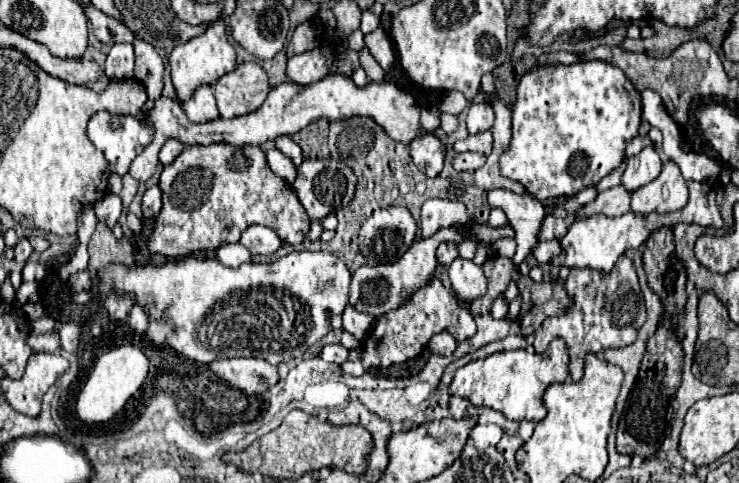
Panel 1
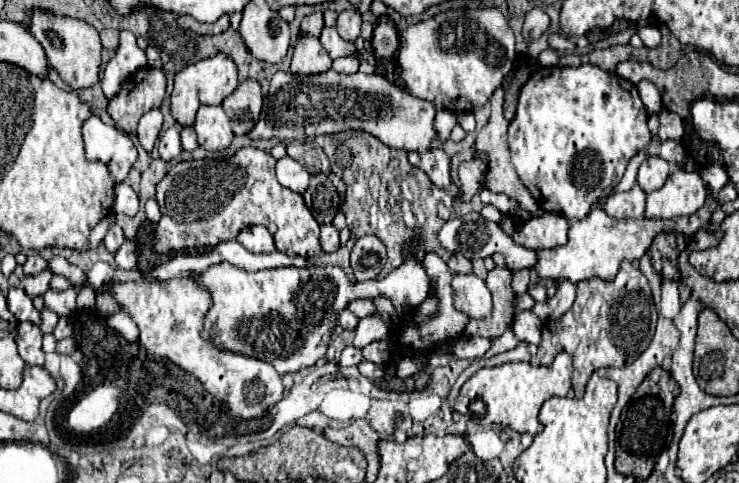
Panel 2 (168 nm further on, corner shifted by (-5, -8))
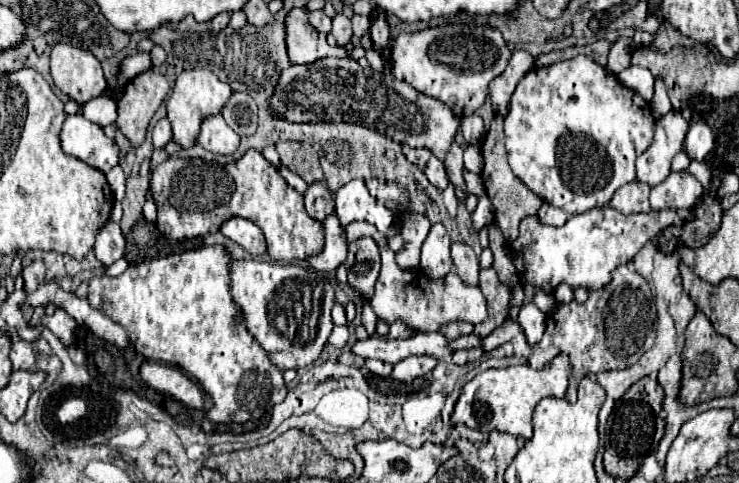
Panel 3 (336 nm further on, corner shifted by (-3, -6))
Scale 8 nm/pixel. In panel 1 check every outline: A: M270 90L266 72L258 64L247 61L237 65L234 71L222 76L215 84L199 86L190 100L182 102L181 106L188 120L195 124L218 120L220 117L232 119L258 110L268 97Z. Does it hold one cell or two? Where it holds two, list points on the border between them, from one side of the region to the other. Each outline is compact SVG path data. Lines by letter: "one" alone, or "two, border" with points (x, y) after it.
A: two, border (213, 85), (212, 89), (220, 116)

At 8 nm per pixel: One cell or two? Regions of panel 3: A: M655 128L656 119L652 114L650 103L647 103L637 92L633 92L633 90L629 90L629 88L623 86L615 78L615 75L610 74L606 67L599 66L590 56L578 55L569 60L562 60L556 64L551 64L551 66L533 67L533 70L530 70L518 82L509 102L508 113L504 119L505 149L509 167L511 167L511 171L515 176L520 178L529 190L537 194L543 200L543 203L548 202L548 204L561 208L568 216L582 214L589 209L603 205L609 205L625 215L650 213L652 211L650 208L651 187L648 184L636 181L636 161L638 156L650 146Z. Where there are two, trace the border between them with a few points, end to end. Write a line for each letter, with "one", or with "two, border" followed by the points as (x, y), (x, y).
A: two, border (635, 181), (628, 181), (621, 185), (609, 199), (609, 204)

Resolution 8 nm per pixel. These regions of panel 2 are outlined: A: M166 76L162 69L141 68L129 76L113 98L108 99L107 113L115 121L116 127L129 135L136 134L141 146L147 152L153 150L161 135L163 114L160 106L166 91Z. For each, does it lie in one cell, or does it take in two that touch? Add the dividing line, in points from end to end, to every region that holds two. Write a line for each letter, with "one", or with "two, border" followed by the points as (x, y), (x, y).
A: two, border (159, 108), (149, 109), (138, 120), (135, 128), (136, 133)

